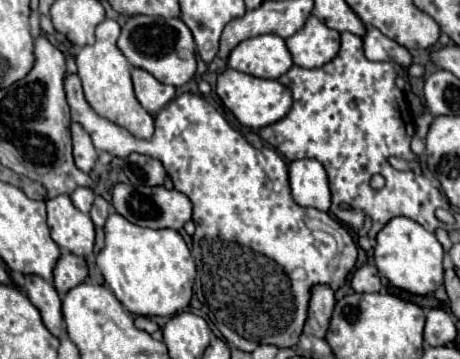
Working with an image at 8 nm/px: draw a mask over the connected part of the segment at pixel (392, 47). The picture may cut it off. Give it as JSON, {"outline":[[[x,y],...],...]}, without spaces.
{"outline":[[[368,27],[364,41],[364,53],[370,61],[394,61],[398,65],[410,65],[410,53],[408,49],[400,47],[396,41],[382,35],[378,29]]]}

